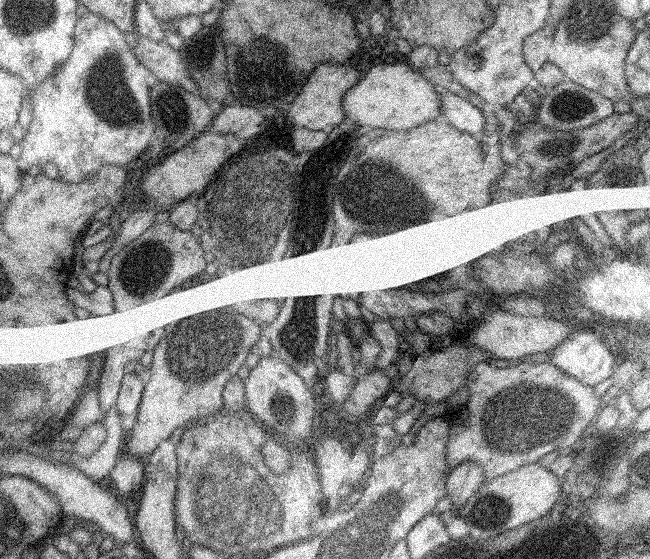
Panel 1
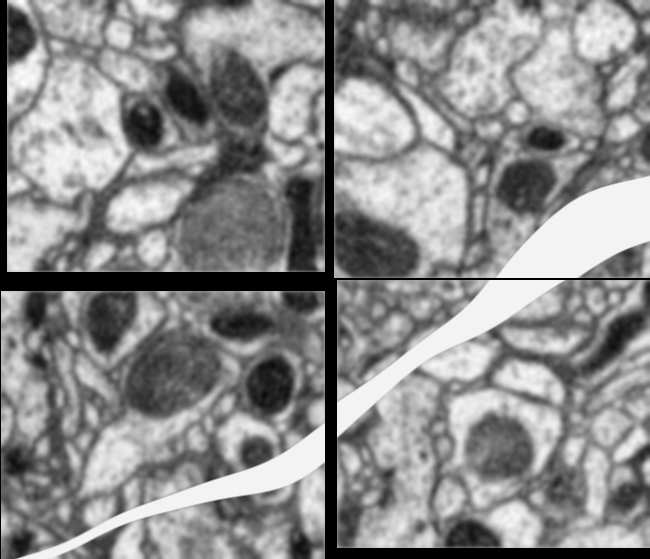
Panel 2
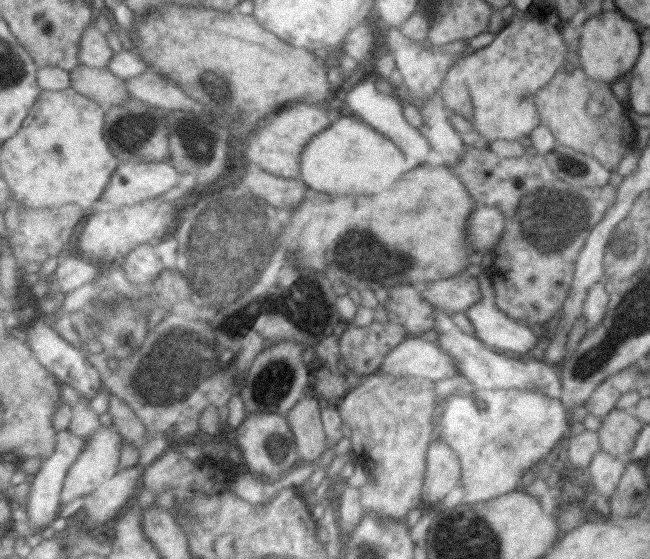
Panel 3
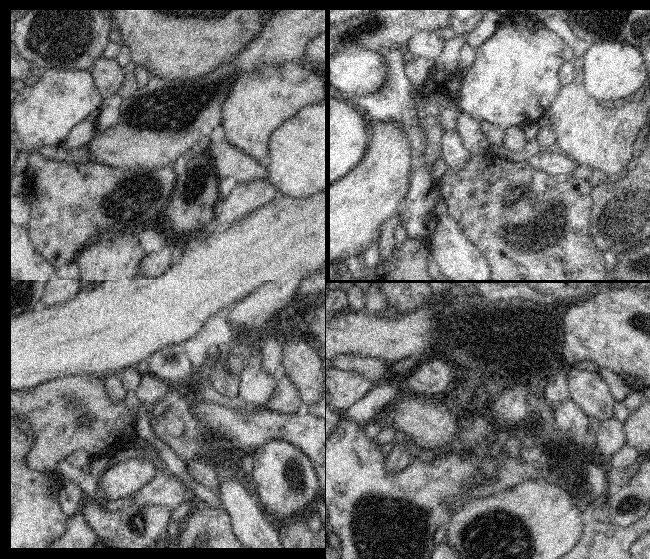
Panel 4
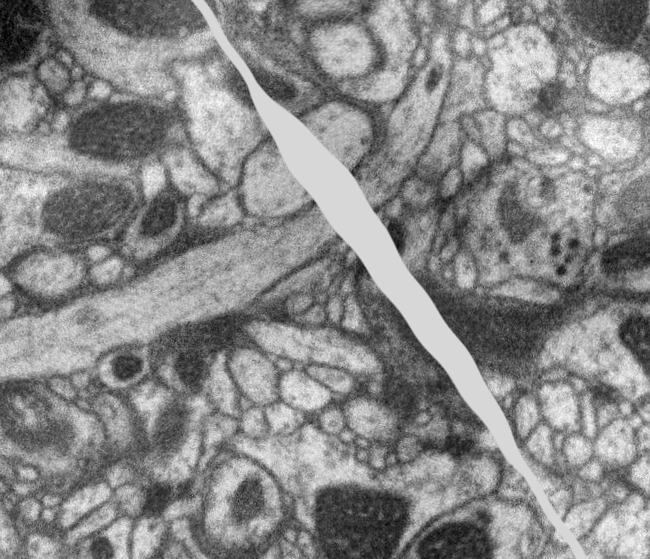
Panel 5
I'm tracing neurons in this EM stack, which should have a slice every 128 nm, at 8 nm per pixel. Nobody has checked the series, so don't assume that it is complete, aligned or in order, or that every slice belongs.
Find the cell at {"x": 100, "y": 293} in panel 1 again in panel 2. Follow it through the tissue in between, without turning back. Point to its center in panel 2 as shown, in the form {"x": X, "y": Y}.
{"x": 87, "y": 375}

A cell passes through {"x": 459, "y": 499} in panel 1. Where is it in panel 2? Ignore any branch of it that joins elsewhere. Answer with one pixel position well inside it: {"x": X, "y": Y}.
{"x": 450, "y": 497}

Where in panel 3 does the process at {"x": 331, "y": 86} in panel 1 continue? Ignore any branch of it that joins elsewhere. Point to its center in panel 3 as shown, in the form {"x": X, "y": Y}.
{"x": 278, "y": 147}

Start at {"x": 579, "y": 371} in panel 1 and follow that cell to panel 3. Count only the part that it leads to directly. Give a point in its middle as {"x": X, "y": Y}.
{"x": 487, "y": 370}

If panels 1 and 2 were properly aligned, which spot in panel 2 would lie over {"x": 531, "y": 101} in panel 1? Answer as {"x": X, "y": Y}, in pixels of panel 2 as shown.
{"x": 501, "y": 138}

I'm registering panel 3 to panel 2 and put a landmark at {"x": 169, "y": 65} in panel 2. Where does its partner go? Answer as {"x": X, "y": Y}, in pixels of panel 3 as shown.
{"x": 157, "y": 84}

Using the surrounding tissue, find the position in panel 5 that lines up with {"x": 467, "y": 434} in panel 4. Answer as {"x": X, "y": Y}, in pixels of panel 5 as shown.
{"x": 436, "y": 448}

